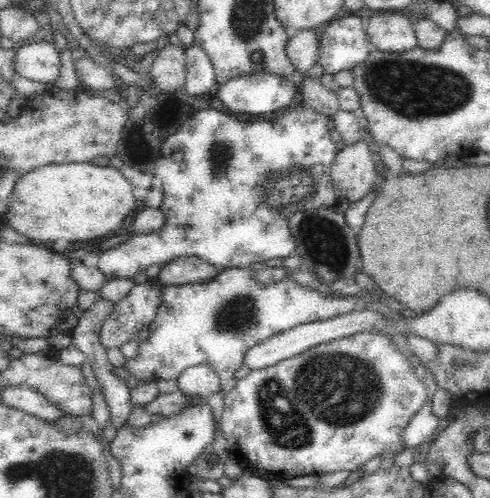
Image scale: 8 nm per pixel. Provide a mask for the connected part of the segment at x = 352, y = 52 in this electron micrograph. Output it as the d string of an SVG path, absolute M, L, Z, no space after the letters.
M352 14L346 18L333 19L328 22L327 27L322 31L319 39L319 65L325 70L325 73L334 75L341 70L354 68L356 65L364 62L371 53L368 33L362 27L363 20Z

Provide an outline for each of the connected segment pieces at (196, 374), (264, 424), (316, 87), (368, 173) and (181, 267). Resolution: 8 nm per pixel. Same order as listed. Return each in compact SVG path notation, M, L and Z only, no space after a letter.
M196 364L184 369L177 378L177 390L185 395L200 395L209 397L220 386L216 371L208 364Z
M358 332L352 336L344 336L338 340L317 344L300 355L292 356L280 361L272 367L250 371L245 377L235 381L234 388L223 396L224 406L219 418L219 429L227 441L226 455L236 459L240 466L248 473L258 474L263 479L282 478L289 479L294 476L317 475L338 471L352 471L371 458L382 456L386 453L399 453L408 448L403 441L404 428L408 421L417 414L422 405L427 402L427 388L415 373L411 362L400 352L394 341L384 335L384 332L371 333Z
M304 76L300 85L302 102L316 112L323 115L335 115L341 109L336 91L323 85L320 79L315 79L314 76L310 78Z
M367 138L339 150L331 165L330 177L340 196L356 202L374 188L378 173L372 153Z
M197 256L180 257L164 263L156 280L164 287L177 284L206 283L214 276L221 274L221 269L199 259Z

